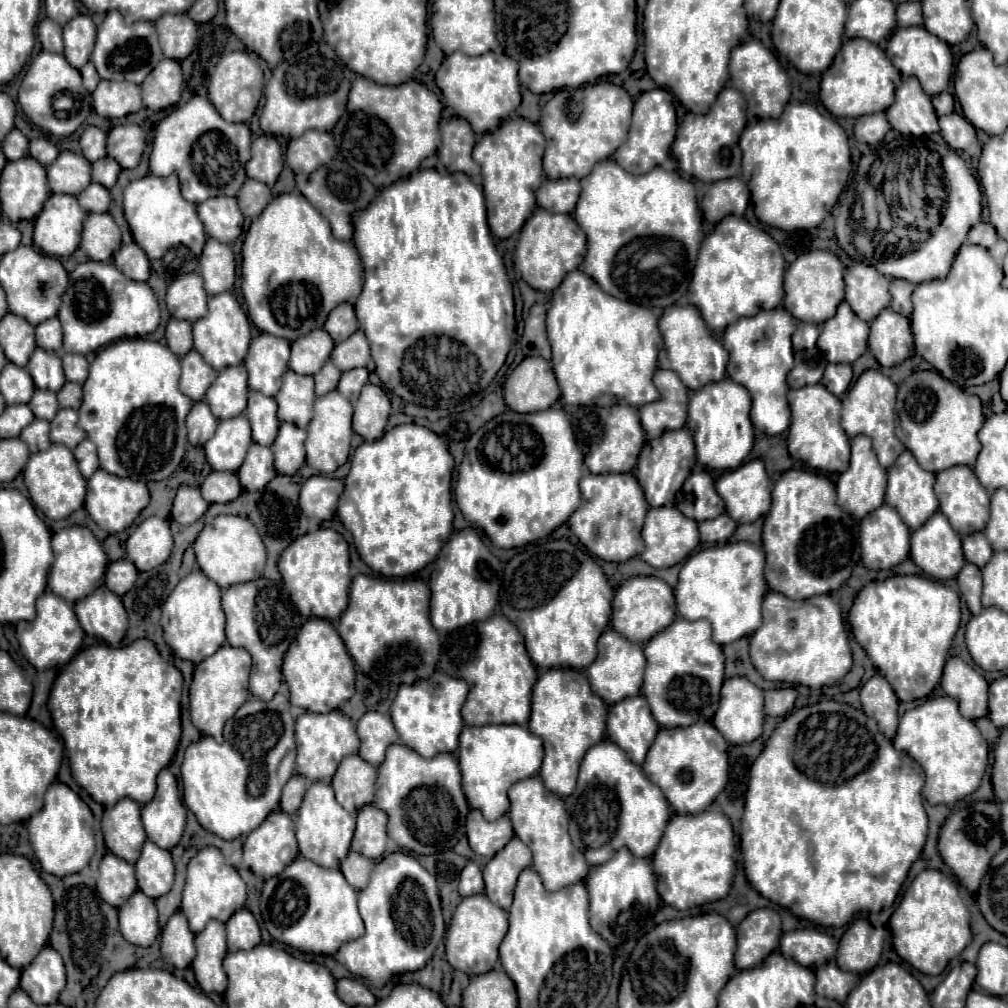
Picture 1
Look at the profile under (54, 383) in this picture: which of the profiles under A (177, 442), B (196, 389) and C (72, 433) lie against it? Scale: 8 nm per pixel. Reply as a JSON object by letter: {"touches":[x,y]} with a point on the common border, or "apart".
{"A":"apart","B":"apart","C":"apart"}

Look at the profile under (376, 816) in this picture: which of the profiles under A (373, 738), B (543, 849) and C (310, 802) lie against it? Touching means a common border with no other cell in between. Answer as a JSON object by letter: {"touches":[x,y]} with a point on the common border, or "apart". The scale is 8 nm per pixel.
{"A":"apart","B":"apart","C":{"touches":[350,842]}}

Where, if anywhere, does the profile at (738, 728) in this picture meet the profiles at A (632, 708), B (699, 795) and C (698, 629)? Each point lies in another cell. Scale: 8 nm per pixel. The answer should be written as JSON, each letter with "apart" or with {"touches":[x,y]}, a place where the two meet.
{"A":"apart","B":{"touches":[720,733]},"C":{"touches":[719,699]}}

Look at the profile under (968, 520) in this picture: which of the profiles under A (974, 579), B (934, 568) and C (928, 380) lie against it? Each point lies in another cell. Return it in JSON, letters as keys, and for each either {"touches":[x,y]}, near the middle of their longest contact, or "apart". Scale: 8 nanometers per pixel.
{"A":"apart","B":{"touches":[950,523]},"C":{"touches":[955,465]}}

